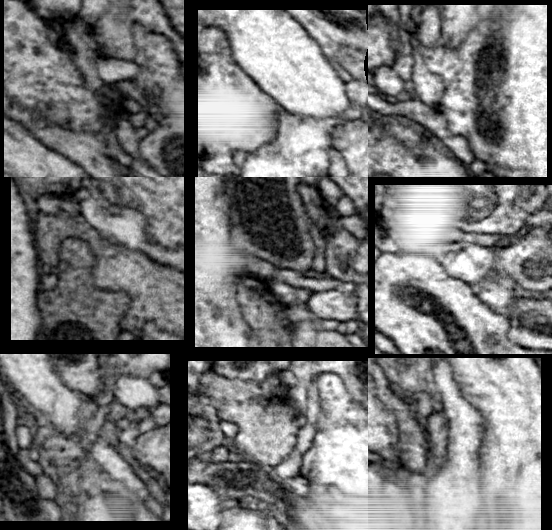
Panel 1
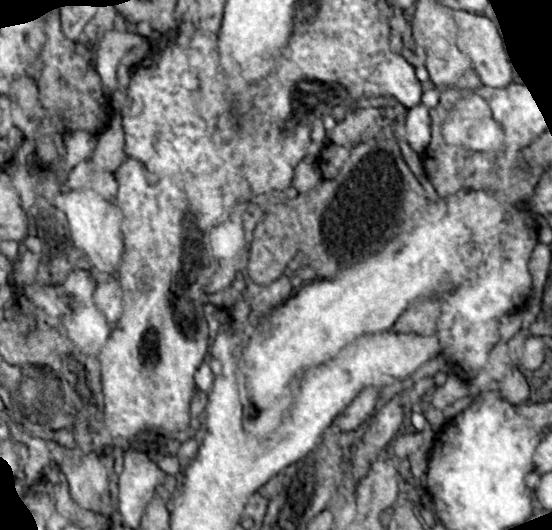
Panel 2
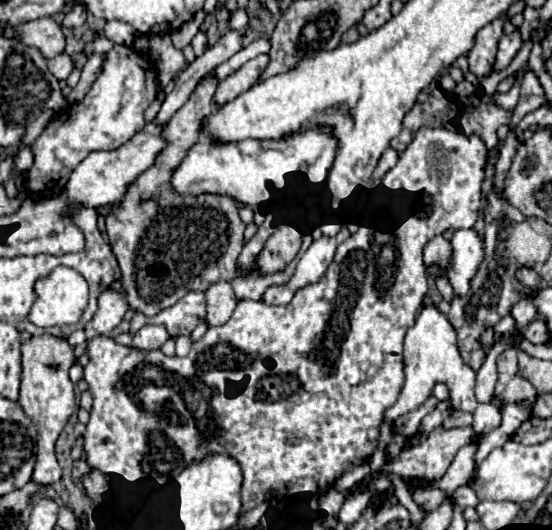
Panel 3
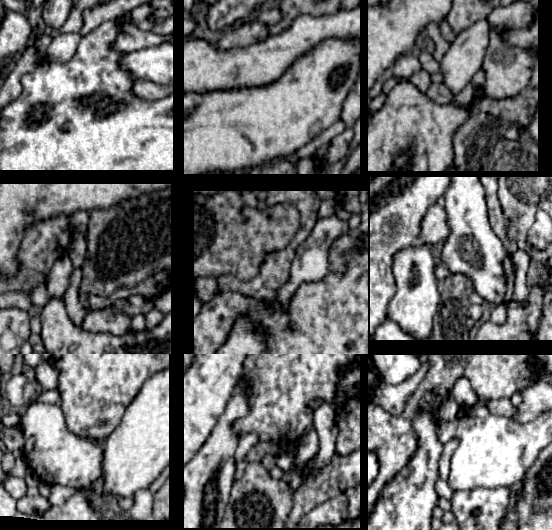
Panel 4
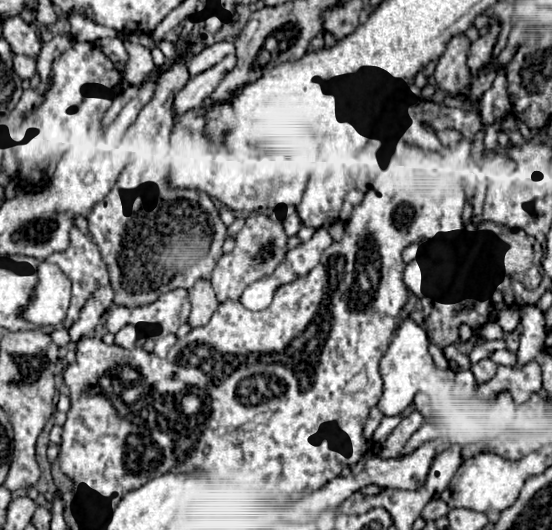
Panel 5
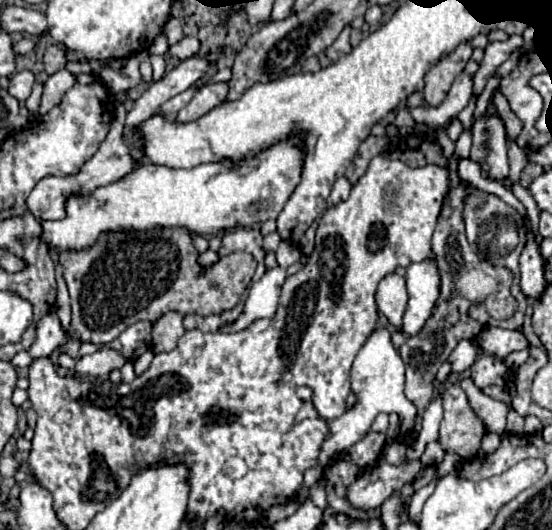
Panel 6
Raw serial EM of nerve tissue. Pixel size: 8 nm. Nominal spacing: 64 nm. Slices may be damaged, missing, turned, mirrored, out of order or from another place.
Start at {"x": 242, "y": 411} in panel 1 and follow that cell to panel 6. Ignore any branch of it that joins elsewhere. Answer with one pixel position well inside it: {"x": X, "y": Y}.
{"x": 462, "y": 430}

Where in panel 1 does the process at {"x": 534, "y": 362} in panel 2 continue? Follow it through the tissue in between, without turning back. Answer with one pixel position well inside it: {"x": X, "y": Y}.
{"x": 390, "y": 82}

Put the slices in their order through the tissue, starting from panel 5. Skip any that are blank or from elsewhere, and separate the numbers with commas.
5, 3, 6, 2, 4, 1

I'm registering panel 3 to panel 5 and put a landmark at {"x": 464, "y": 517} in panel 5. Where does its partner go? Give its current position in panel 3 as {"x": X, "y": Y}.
{"x": 487, "y": 508}

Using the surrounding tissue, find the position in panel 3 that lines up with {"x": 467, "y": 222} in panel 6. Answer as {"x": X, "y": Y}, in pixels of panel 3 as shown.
{"x": 516, "y": 184}

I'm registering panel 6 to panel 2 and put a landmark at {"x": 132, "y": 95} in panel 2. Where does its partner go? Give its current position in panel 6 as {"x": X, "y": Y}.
{"x": 296, "y": 476}

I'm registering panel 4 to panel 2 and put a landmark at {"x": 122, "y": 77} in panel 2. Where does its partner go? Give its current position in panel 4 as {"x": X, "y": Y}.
{"x": 314, "y": 437}

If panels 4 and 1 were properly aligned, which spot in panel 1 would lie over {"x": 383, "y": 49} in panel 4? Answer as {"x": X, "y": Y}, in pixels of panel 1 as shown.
{"x": 108, "y": 463}

